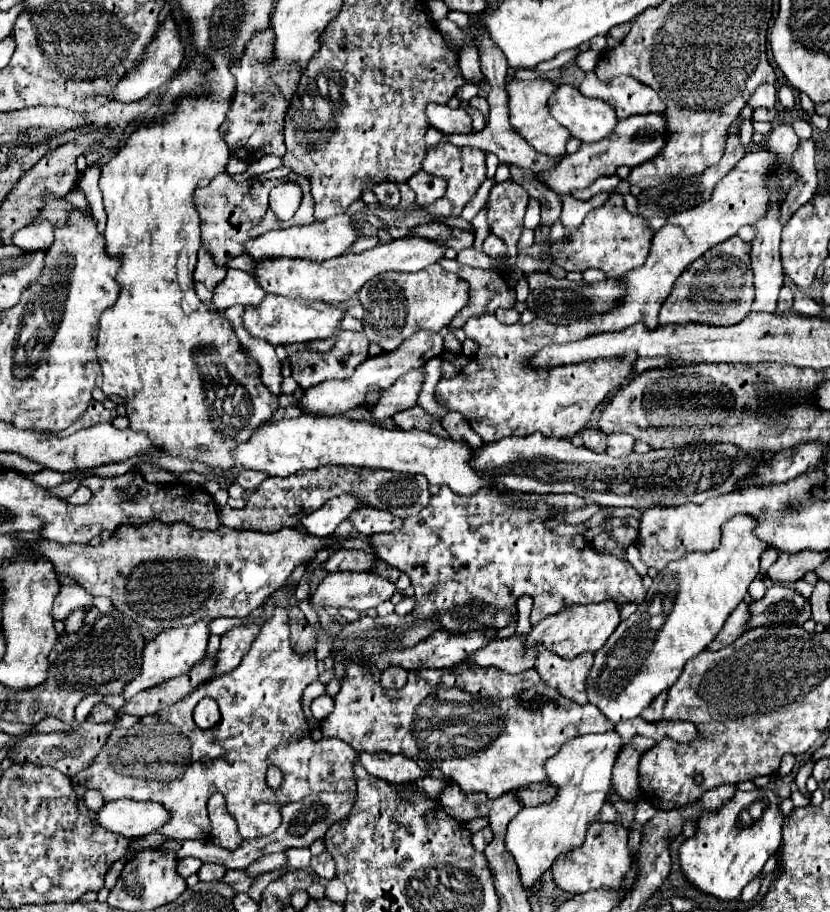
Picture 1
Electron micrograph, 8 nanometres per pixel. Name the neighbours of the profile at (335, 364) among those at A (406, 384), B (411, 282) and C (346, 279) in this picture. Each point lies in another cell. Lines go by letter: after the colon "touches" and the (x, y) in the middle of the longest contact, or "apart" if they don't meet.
A: apart
B: touches (366, 335)
C: apart

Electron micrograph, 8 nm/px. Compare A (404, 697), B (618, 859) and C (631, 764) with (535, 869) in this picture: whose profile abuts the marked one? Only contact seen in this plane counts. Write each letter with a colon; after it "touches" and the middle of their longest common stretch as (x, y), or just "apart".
A: touches (575, 737)
B: touches (578, 846)
C: touches (613, 767)

